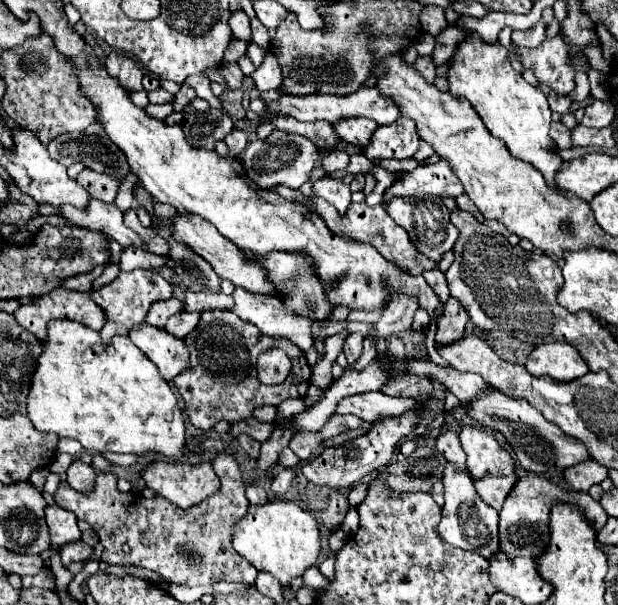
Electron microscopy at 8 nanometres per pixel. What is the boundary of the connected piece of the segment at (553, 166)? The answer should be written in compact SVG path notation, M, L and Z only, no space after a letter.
M469 34L469 38L459 44L455 56L451 58L447 80L449 92L467 98L487 130L501 138L515 158L535 166L545 176L545 182L557 190L555 174L559 172L563 158L557 154L557 144L549 136L551 110L547 98L541 90L525 82L521 72L511 68L507 48L503 48L499 42L485 44L477 34Z

